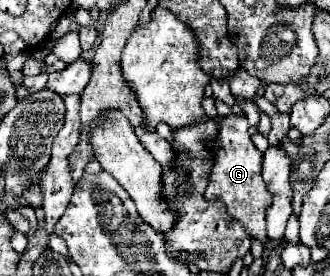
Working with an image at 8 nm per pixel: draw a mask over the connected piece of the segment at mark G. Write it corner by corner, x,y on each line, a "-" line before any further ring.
231,113
227,117
221,117
219,119
219,133
217,137
211,141
209,149
213,151
213,167
211,167
211,175
209,175
209,187
207,187
207,201
213,201
213,199
219,199
225,203
227,207
227,213
231,217
235,217
247,231
249,235
253,235
255,239
259,239
261,243
267,243
263,241
263,233
265,233
265,211
267,211
267,205
271,205
271,193
267,191
265,183
263,183
263,177
261,177
261,163
263,163
263,153
255,149
255,145
251,143
251,137
247,133
249,129
249,123
247,123
247,117
243,113

